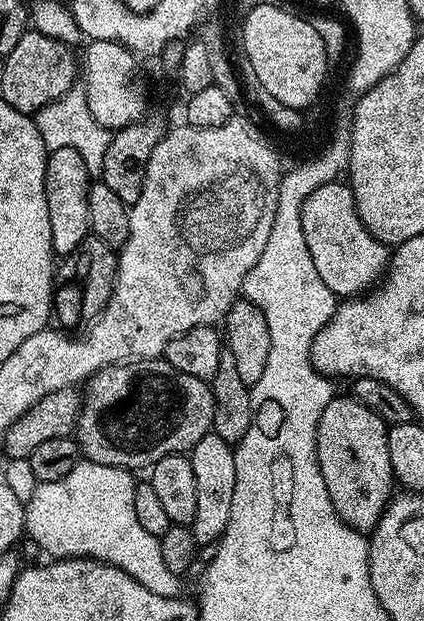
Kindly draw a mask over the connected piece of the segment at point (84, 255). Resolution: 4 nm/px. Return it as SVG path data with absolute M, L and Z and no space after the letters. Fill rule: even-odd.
M88 236L87 240L82 241L79 246L77 246L72 253L66 254L62 258L63 266L56 268L53 273L53 292L51 295L51 315L54 321L54 324L58 326L60 330L63 331L79 331L79 329L84 325L84 327L90 326L94 322L95 318L103 312L103 309L107 306L107 301L111 298L111 292L115 290L115 271L117 268L117 253L112 246L107 245L105 242L99 240L96 236Z

